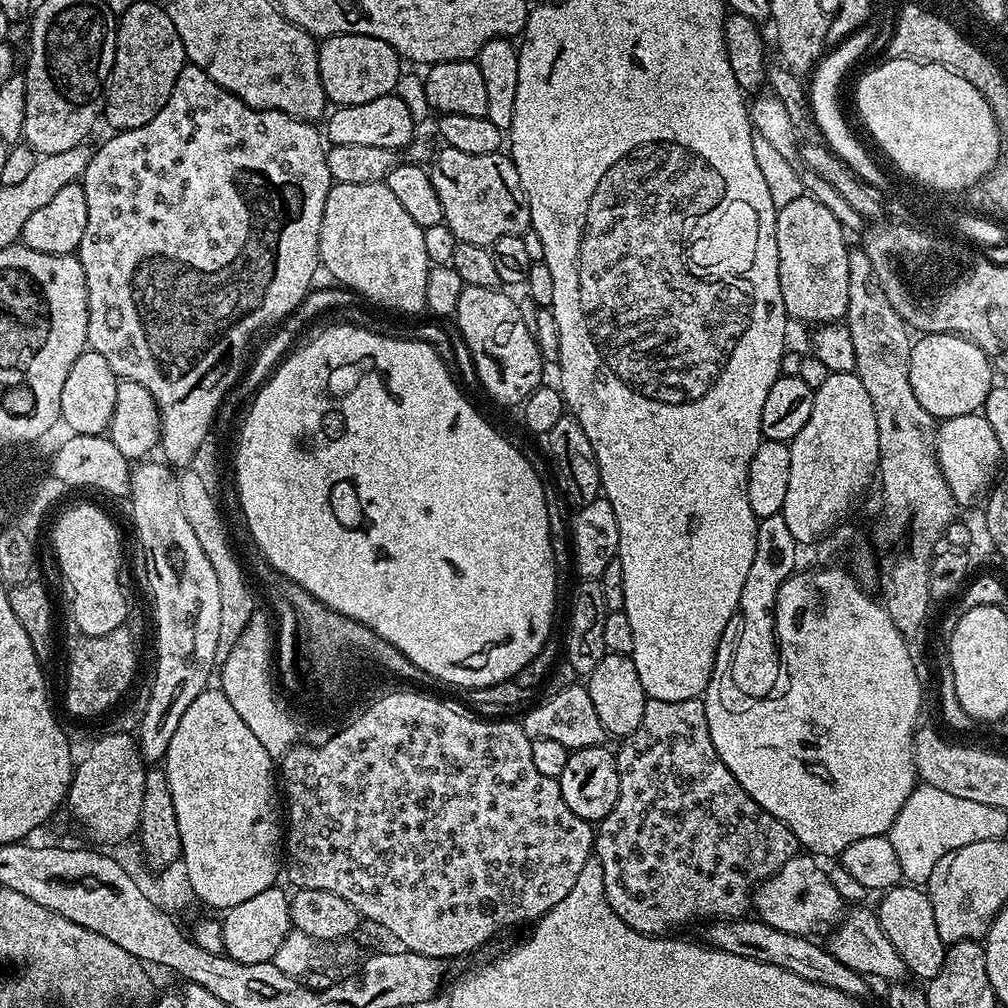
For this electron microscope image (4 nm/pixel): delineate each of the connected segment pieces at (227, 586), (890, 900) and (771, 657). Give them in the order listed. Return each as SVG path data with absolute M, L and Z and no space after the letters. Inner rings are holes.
M184 470L178 476L180 482L180 501L182 514L190 522L199 544L202 546L206 558L210 558L210 566L214 566L214 574L218 574L218 646L214 646L214 665L226 662L226 654L234 650L234 642L242 638L242 630L248 625L248 619L257 611L258 604L252 597L252 588L248 585L245 565L236 557L232 549L232 540L228 537L228 528L220 517L220 508L208 489L209 481L195 470ZM241 562L241 565L240 565Z
M901 882L895 888L887 889L880 900L880 908L875 914L880 920L882 930L886 930L886 938L894 942L894 950L902 958L907 971L920 982L927 982L942 970L945 944L938 938L938 925L934 923L934 906L930 906L930 898L923 887Z
M784 515L763 517L756 525L756 549L754 562L750 562L750 574L746 574L746 586L742 586L742 598L738 609L740 637L732 652L730 675L734 686L747 696L769 695L780 682L780 649L776 647L776 599L782 582L797 571L798 545L794 534L786 527Z

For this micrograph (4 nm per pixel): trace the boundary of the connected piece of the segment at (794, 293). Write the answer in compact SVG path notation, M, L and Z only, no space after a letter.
M812 195L794 198L790 206L782 206L776 213L776 241L778 242L778 278L782 290L784 309L793 321L801 320L811 326L823 326L843 321L850 302L850 241L846 229L830 210Z

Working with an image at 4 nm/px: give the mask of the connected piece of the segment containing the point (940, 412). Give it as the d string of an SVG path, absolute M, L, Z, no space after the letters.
M929 332L921 335L913 343L910 362L910 386L914 389L914 398L922 402L926 410L937 421L958 418L962 414L979 413L986 402L986 394L994 387L994 364L989 353L984 352L972 340L957 336L955 332Z

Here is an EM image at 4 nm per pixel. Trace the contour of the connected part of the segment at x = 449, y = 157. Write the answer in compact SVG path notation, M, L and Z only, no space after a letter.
M447 146L441 149L437 156L435 153L431 157L430 171L434 190L438 190L438 199L442 202L444 223L456 235L459 243L493 246L500 238L506 238L507 235L523 237L524 233L531 229L530 206L511 155L503 151L490 154L462 154L462 150L454 150Z

